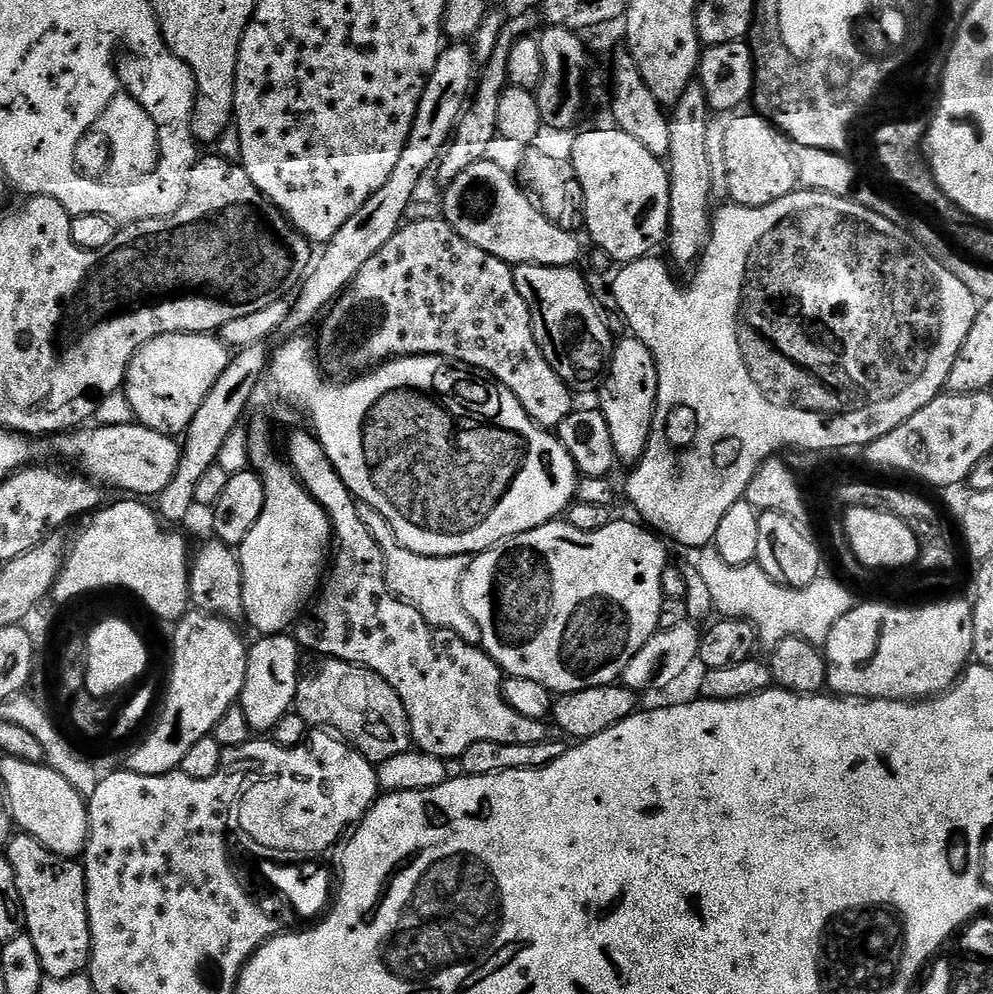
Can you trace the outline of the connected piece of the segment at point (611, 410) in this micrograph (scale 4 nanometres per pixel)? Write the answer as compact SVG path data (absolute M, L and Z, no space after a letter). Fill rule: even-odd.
M627 338L612 349L612 359L608 362L606 375L599 385L600 413L606 418L606 426L610 426L610 438L614 441L616 459L621 465L635 466L642 458L648 445L652 419L656 413L658 398L658 370L656 359L646 350L641 340Z

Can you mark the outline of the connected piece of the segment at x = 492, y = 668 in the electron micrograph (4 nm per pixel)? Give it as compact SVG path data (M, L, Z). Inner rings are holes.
M300 426L289 432L292 433L288 436L286 459L296 472L303 488L326 510L332 523L335 543L338 545L330 564L330 571L314 603L294 625L296 642L301 649L305 653L317 652L317 657L320 658L335 658L351 664L361 664L364 668L374 670L386 682L390 682L398 698L402 698L402 706L406 706L413 745L419 751L434 754L443 761L460 757L466 750L470 750L474 742L534 746L550 744L557 739L558 729L555 724L548 720L526 718L518 714L518 710L514 710L510 702L506 702L506 674L489 658L483 647L467 644L458 634L428 624L426 618L422 618L422 614L418 614L414 606L398 599L388 589L388 584L384 580L384 555L378 542L374 542L374 534L370 534L366 522L362 522L360 504L356 497L352 495L346 482L342 482L326 450L307 427Z

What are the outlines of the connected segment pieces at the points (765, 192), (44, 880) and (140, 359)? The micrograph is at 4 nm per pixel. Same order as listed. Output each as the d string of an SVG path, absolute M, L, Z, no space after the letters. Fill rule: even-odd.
M759 114L731 117L724 124L722 158L726 158L728 200L743 208L761 208L798 188L798 166L794 162L796 149L791 140L776 125Z
M16 834L7 841L6 855L14 870L24 907L26 935L38 946L45 977L79 976L92 963L90 914L86 906L86 878L79 859L54 854L33 836Z
M165 332L158 338L146 342L134 354L129 362L124 379L124 392L133 407L135 419L150 430L158 430L158 434L166 434L173 438L187 433L190 422L194 422L194 414L206 402L214 382L222 378L230 359L230 349L220 341L219 335L202 332Z

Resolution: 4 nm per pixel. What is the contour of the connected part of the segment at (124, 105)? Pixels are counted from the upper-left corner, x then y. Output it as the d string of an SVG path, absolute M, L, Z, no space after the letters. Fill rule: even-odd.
M125 92L116 94L107 104L106 110L98 115L95 127L95 131L104 136L109 144L110 163L104 173L105 183L129 185L153 172L160 156L157 128L151 111Z

